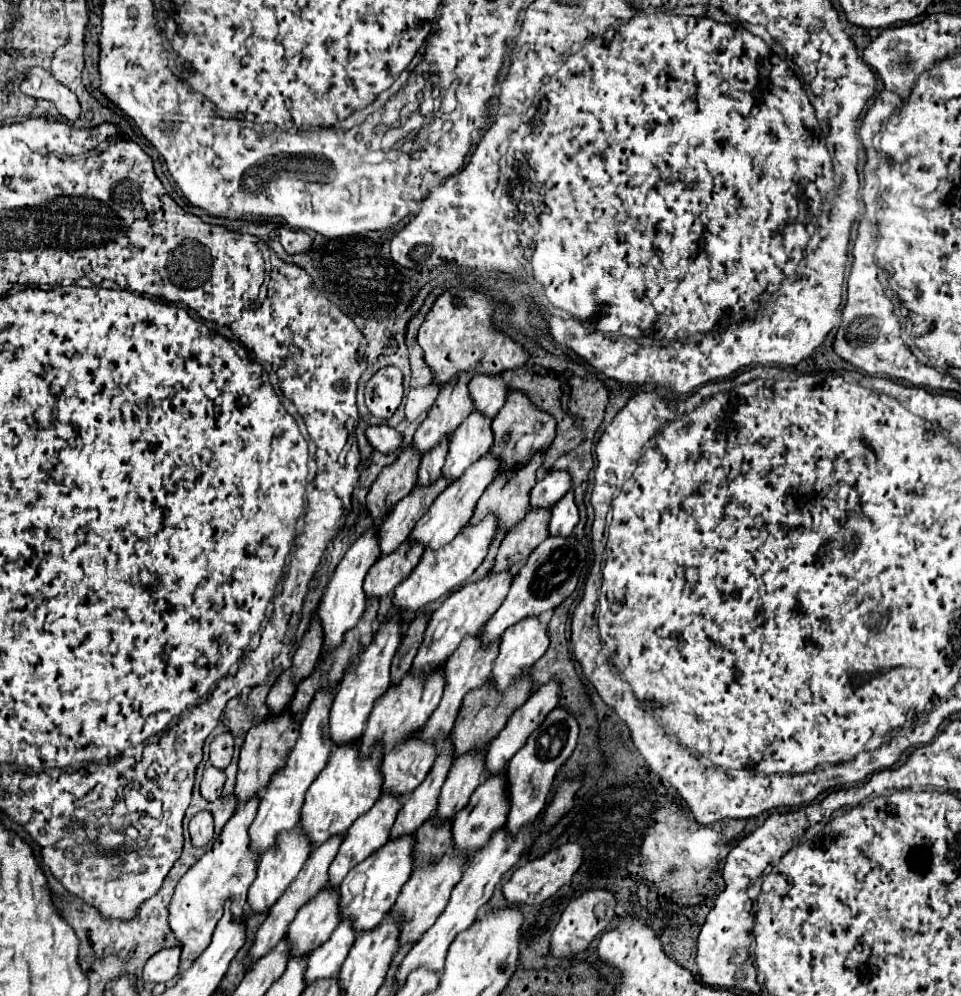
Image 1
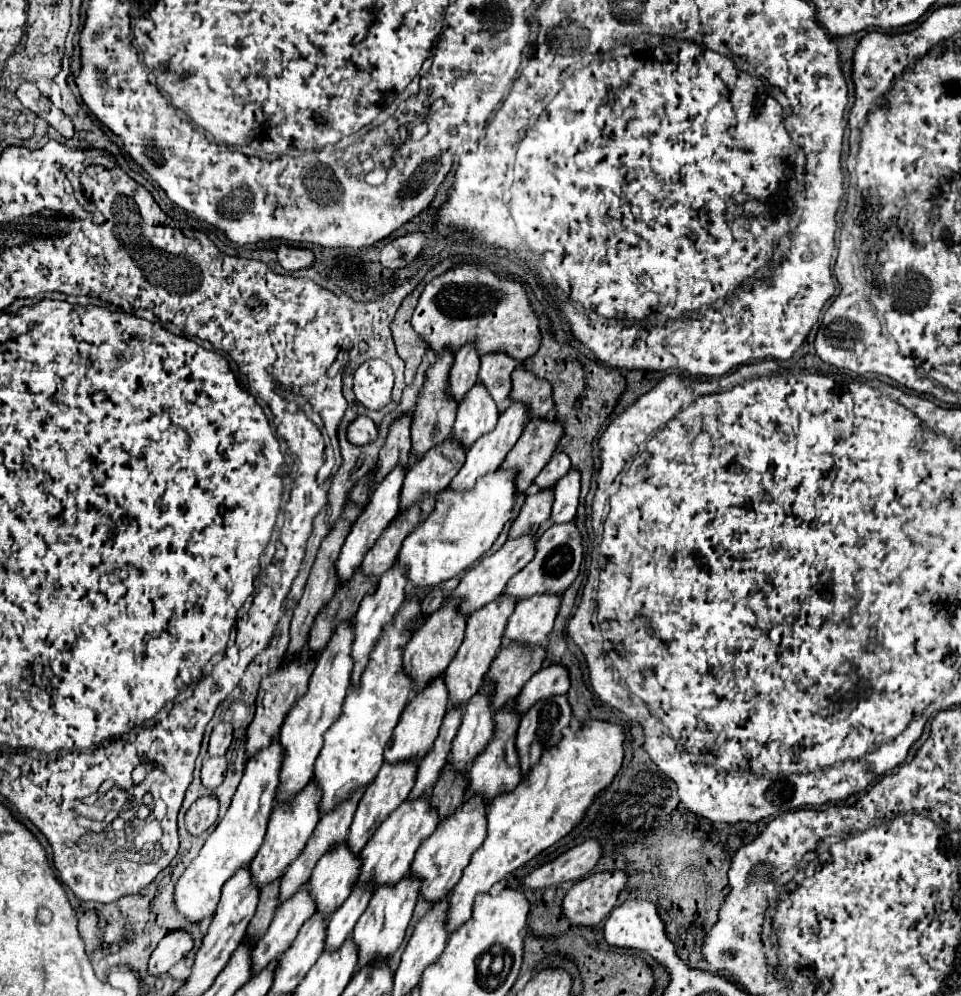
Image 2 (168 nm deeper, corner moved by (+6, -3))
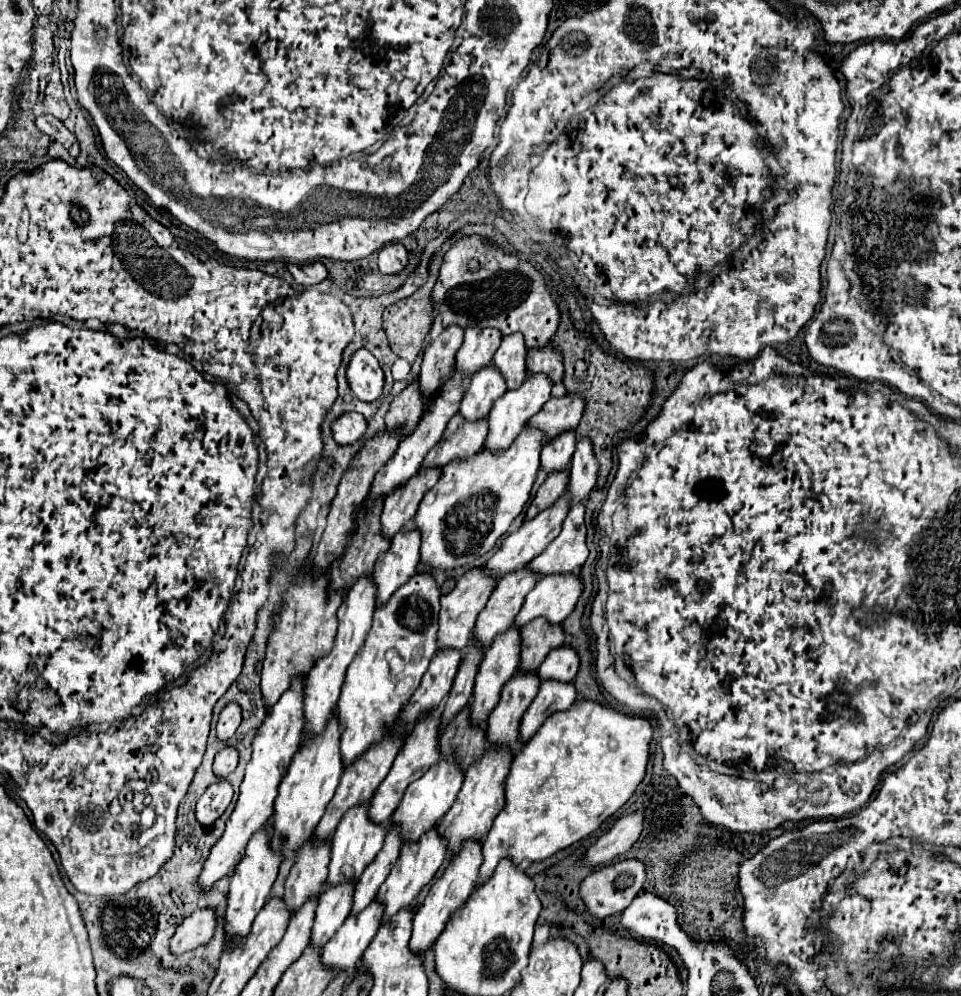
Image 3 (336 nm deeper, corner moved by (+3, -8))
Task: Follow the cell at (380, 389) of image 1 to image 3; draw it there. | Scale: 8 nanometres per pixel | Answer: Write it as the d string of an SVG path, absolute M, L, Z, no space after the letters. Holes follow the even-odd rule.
M357 350L347 368L353 394L363 402L375 402L383 394L385 374L379 360L369 350Z

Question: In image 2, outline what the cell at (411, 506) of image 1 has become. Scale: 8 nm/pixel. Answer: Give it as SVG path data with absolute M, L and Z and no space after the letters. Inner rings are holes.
M452 437L432 447L406 473L400 507L408 509L410 505L418 503L424 493L436 495L438 489L448 487L452 477L464 465L464 461L466 461L466 449L462 449L462 445L458 445L458 441L454 441ZM452 459L456 459L456 463Z

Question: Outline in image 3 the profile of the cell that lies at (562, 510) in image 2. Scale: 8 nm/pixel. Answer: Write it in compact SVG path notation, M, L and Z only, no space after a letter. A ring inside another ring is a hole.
M581 440L577 444L577 450L573 454L571 468L569 468L567 494L571 496L571 506L575 506L577 502L583 502L589 496L591 488L597 482L597 470L599 470L599 464L593 456L591 442Z

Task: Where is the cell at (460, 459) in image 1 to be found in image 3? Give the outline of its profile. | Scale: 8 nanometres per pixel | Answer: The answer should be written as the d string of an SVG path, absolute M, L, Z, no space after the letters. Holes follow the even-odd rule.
M487 366L471 376L469 388L459 406L459 414L469 422L487 418L489 410L493 408L493 402L501 398L501 394L505 392L507 392L507 386L501 374L493 366Z

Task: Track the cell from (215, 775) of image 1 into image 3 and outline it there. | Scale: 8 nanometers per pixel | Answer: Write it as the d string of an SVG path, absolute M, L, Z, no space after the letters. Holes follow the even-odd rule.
M223 748L217 756L215 756L215 762L213 762L213 772L217 778L227 778L235 768L237 768L237 762L239 762L239 754L235 748Z

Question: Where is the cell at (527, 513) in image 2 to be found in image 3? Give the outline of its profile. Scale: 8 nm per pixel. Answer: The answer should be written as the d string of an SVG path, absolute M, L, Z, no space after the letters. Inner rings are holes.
M553 472L547 476L547 480L539 486L533 502L529 504L527 512L525 512L525 522L527 520L533 520L541 510L549 508L561 494L563 494L563 488L567 486L569 482L569 472Z

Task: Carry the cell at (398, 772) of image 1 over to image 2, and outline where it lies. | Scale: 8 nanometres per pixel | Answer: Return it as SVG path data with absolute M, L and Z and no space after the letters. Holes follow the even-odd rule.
M440 675L440 677L434 677L434 681L430 681L430 685L426 685L422 691L418 691L404 707L398 725L394 727L394 733L390 741L386 743L384 759L388 763L398 763L406 759L422 759L430 751L434 737L438 737L438 729L442 725L442 715L446 713L446 707L448 707L448 689L444 683L444 675Z

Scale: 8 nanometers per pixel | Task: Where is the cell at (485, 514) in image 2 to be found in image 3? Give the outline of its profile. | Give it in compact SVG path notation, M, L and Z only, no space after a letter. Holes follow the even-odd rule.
M525 426L509 450L481 450L473 458L445 466L439 482L425 494L415 514L415 526L421 534L421 562L431 570L455 570L493 550L529 500L541 446L543 434Z

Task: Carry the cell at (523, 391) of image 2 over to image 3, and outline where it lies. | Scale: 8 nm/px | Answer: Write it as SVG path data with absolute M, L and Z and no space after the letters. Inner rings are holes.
M549 346L541 350L529 350L527 352L527 374L549 374L549 380L553 384L561 382L563 378L563 362L561 354L553 352Z

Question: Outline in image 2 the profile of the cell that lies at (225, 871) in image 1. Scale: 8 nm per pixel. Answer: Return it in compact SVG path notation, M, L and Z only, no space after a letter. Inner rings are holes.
M272 739L272 743L264 749L260 749L254 757L250 757L246 761L246 769L244 769L244 777L232 797L232 803L226 811L226 815L220 819L220 823L216 825L216 829L208 835L204 847L200 849L198 857L186 867L184 875L178 879L176 883L176 909L188 917L190 921L202 921L204 917L214 915L216 905L220 901L220 893L222 893L222 885L244 865L248 865L260 845L262 839L266 835L266 825L268 825L268 817L274 809L274 797L276 797L276 789L278 789L278 777L280 777L280 769L282 769L282 745L276 739Z

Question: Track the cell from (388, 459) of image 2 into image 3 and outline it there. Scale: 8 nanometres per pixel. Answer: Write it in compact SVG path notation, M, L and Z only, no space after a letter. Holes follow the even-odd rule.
M411 382L393 402L385 416L387 430L393 430L393 426L401 426L401 434L409 434L413 426L421 420L423 414L423 402L419 396L419 384Z

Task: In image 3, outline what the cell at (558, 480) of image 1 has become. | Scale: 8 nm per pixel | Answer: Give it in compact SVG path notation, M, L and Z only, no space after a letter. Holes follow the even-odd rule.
M565 432L553 442L547 442L541 450L541 470L545 470L547 474L557 472L557 470L567 470L573 458L575 444L577 442L575 442L573 432Z

